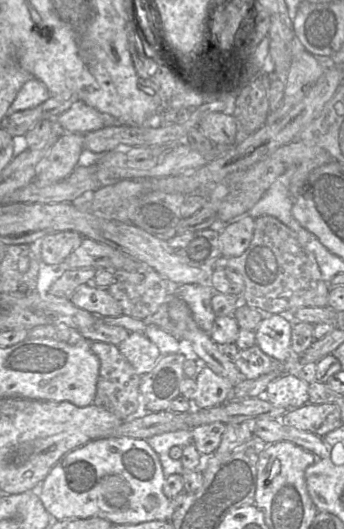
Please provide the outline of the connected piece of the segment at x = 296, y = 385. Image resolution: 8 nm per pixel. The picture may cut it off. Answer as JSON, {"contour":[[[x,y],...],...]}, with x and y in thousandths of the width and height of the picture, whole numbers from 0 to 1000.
{"contour":[[[820,707],[782,724],[765,750],[805,769],[869,771],[901,762],[898,726],[855,707]]]}

